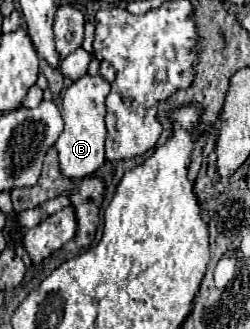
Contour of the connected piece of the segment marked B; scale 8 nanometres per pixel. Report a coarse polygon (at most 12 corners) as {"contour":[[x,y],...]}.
{"contour":[[76,80],[62,98],[56,142],[68,180],[104,162],[104,100],[110,84]]}

